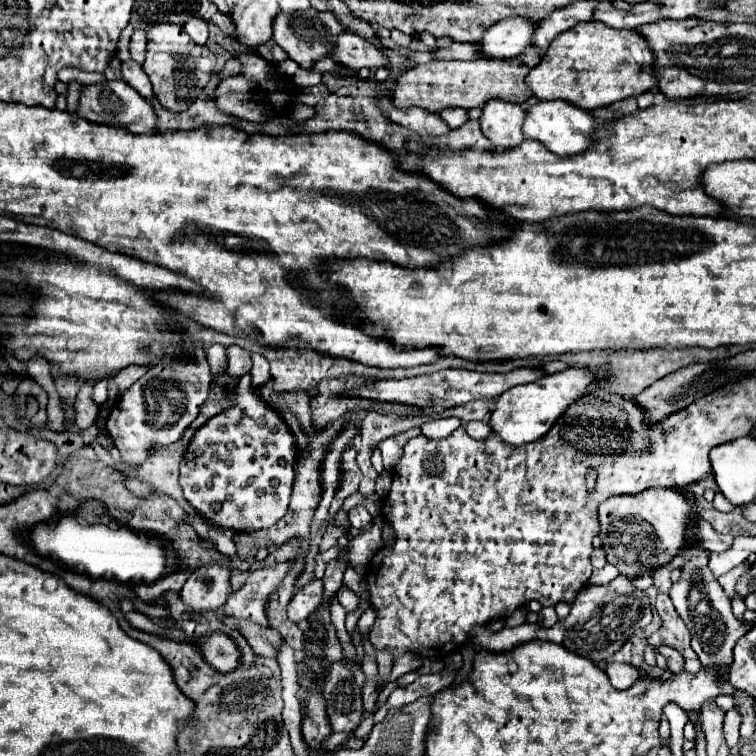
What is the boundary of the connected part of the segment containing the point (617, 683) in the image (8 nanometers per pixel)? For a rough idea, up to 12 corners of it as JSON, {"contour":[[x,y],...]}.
{"contour":[[608,663],[611,684],[625,690],[639,678],[639,670],[626,663]]}

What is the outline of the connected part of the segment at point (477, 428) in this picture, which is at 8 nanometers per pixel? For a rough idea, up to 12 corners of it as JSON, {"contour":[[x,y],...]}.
{"contour":[[487,420],[469,422],[465,430],[475,440],[493,432]]}

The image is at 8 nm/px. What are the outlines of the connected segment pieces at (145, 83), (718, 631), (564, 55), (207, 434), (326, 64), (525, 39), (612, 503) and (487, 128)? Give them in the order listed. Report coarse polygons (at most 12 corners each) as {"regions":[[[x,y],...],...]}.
{"regions":[[[121,62],[121,78],[145,100],[153,98],[143,66]],[[689,558],[669,590],[705,668],[727,672],[739,622],[707,566]],[[635,30],[559,34],[525,82],[583,110],[657,86]],[[247,374],[195,432],[185,500],[235,534],[285,516],[297,444]],[[327,56],[316,61],[312,69],[324,74],[343,70],[341,64]],[[505,18],[477,42],[485,58],[515,58],[531,46],[535,24]],[[661,488],[601,502],[599,538],[625,576],[667,564],[689,502]],[[495,98],[479,124],[497,150],[523,142],[525,110]]]}

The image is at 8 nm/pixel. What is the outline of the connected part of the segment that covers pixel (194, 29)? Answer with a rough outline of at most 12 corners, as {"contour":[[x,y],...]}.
{"contour":[[189,18],[183,28],[193,42],[205,44],[209,30],[201,18]]}

